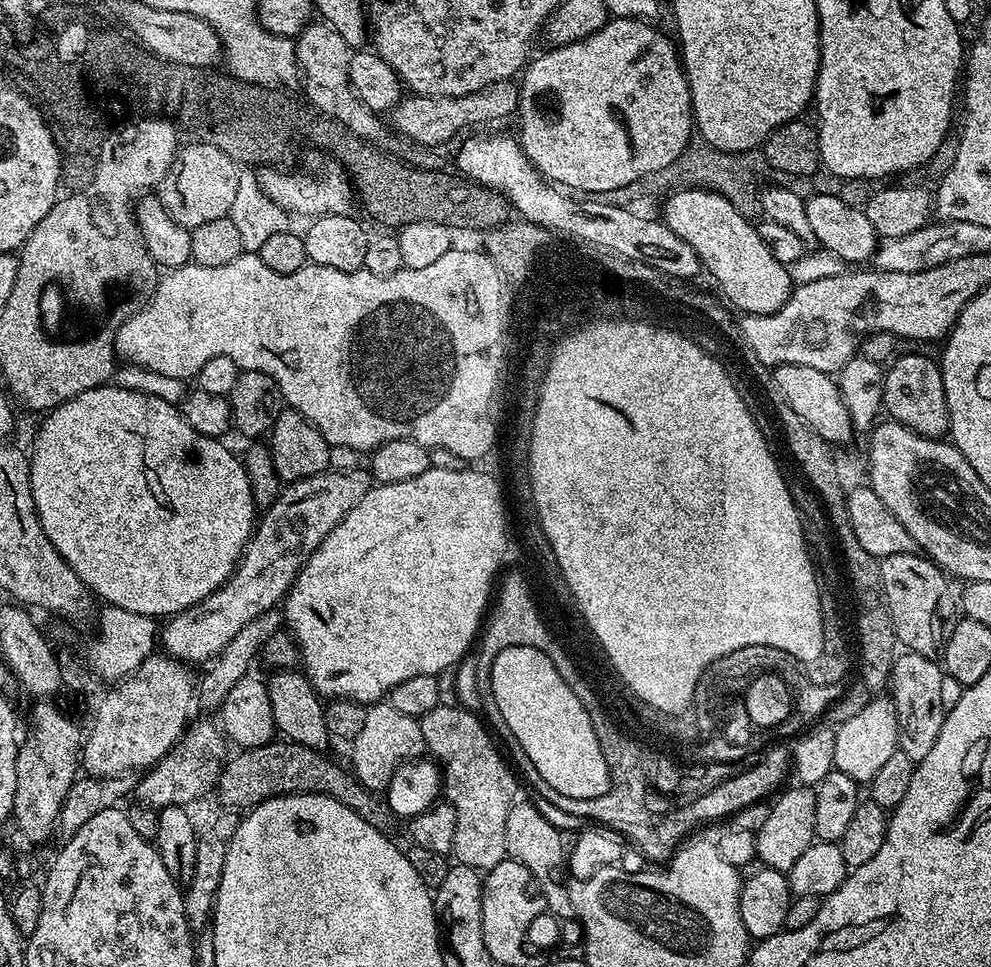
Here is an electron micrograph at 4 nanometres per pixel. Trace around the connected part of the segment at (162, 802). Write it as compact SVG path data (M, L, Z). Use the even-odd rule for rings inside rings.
M200 720L189 723L180 741L159 762L137 779L135 799L157 810L166 806L190 806L215 789L220 770L226 763L226 737L215 723ZM216 727L216 728L215 728Z

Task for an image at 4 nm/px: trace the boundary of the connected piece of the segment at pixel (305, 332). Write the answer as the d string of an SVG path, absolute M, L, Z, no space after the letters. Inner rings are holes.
M453 246L449 252L442 254L442 258L438 258L431 266L422 266L422 270L414 270L413 268L400 268L398 274L390 274L389 276L375 276L366 271L343 272L342 270L334 270L334 266L322 266L321 264L313 264L311 262L304 265L302 270L298 270L294 274L274 274L274 270L270 270L270 266L266 266L266 262L262 262L262 258L258 254L245 254L234 258L234 262L226 262L226 266L202 266L195 262L189 262L180 268L173 268L165 271L159 277L158 283L152 297L147 300L133 316L121 324L116 331L116 355L121 361L127 362L129 365L137 368L145 368L146 370L154 370L154 374L166 374L168 378L178 378L185 382L191 381L198 374L198 370L202 370L202 365L210 362L210 358L230 358L230 362L234 362L240 369L245 372L261 372L262 374L270 374L270 378L274 378L274 382L280 391L281 401L287 407L294 409L298 414L302 414L305 418L318 429L322 434L322 438L326 438L326 442L330 446L350 446L350 450L358 450L362 454L371 453L372 449L382 446L386 442L394 442L395 440L409 440L410 442L418 442L423 448L441 448L442 450L451 450L453 454L458 454L458 458L462 458L466 462L472 460L480 460L488 451L497 447L498 425L490 422L487 417L489 399L492 396L492 387L501 381L501 368L503 366L503 356L501 351L502 330L510 323L510 303L508 304L510 291L504 283L503 278L498 274L498 269L494 266L494 262L490 259L484 250L471 252L468 248L460 248Z

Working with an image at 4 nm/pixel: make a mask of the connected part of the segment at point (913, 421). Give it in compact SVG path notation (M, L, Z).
M916 352L897 355L887 365L884 373L883 411L902 426L914 430L914 434L931 440L939 440L949 435L946 390L942 382L939 363L928 356Z

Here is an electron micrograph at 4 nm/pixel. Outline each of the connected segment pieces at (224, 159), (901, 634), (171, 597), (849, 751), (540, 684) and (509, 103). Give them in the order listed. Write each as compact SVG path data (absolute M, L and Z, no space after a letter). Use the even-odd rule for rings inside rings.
M203 142L191 143L177 151L158 188L159 198L166 206L170 218L189 230L206 226L206 222L214 222L214 218L229 215L242 175L236 161L218 150L218 146Z
M916 552L890 554L890 558L880 561L880 579L884 581L884 598L888 602L888 613L896 631L899 647L923 656L939 657L958 619L958 600L955 595L952 597L952 588L948 585L950 580L944 569L939 568L927 556Z
M115 382L91 388L62 402L41 420L44 421L36 432L36 441L32 444L28 462L36 513L42 522L42 530L46 530L46 538L50 538L50 546L54 546L58 554L62 554L70 570L74 570L74 574L82 578L93 597L100 599L101 596L105 605L130 610L134 614L167 618L201 604L209 594L216 592L228 581L236 565L240 563L240 555L244 553L245 546L252 538L258 519L258 509L250 490L250 478L246 474L241 457L235 456L224 445L223 439L200 436L198 430L194 430L190 422L184 420L179 407L173 401L164 400L161 396L142 394L138 390L119 388Z
M877 695L854 718L836 728L835 771L850 774L857 782L870 782L890 754L898 751L899 742L899 720L894 702L887 695Z
M515 644L492 663L490 686L494 690L494 706L498 706L498 714L502 714L502 725L512 735L511 739L526 752L530 762L534 762L548 785L554 786L559 793L569 798L590 799L606 795L612 785L611 770L607 768L606 758L603 757L602 747L594 732L590 715L578 700L574 691L562 680L554 662L542 650L532 644Z
M503 80L497 84L486 86L486 90L478 90L474 94L462 96L405 95L400 103L392 109L390 124L397 133L400 131L413 145L436 150L439 149L439 144L444 144L447 140L452 139L455 141L457 137L469 130L480 130L476 128L482 127L483 124L492 124L495 120L506 119L511 112L513 115L519 107L519 87L512 80Z

